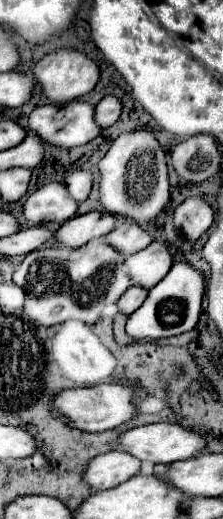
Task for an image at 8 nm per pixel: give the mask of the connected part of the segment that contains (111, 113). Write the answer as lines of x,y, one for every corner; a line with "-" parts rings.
105,96
97,106
95,106
95,122
99,128
109,128
119,120
121,114
121,102
113,96

